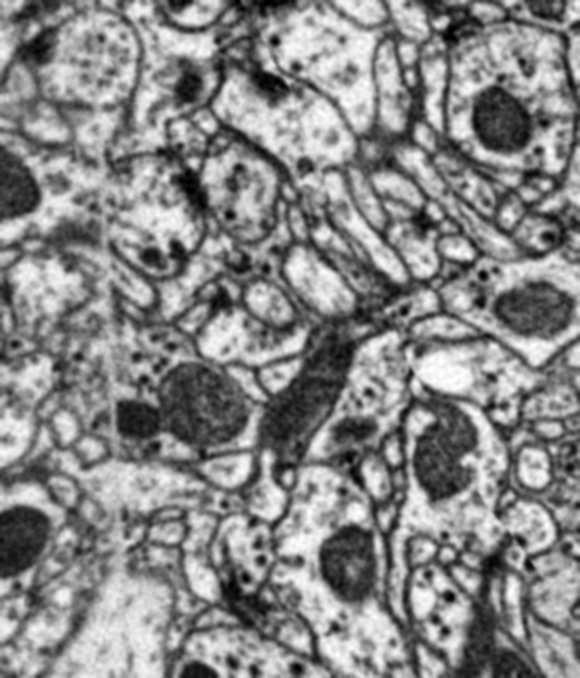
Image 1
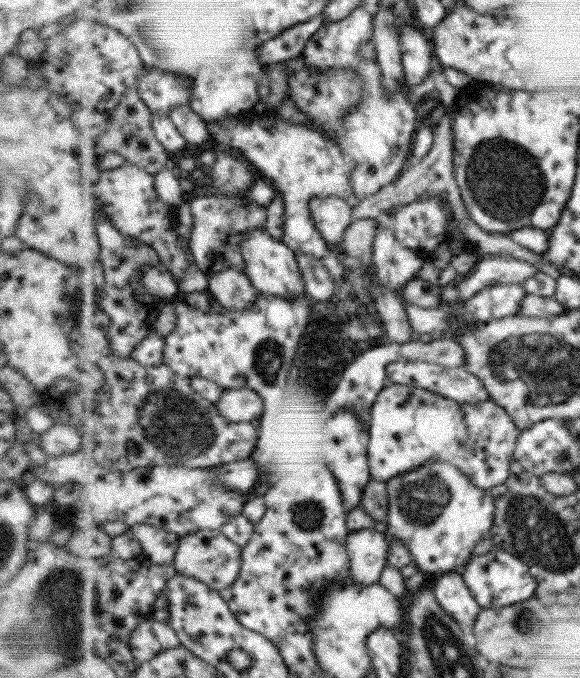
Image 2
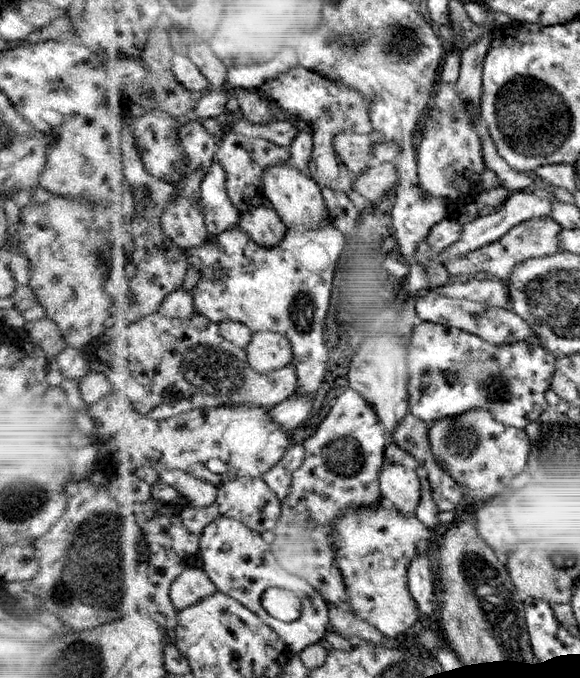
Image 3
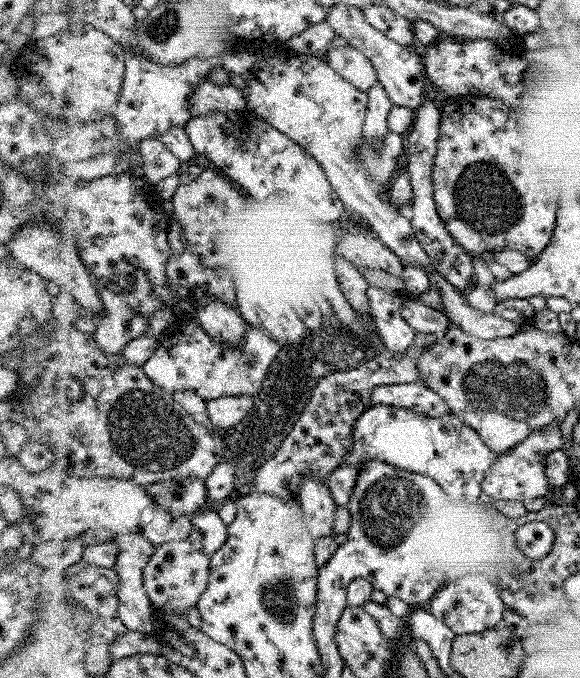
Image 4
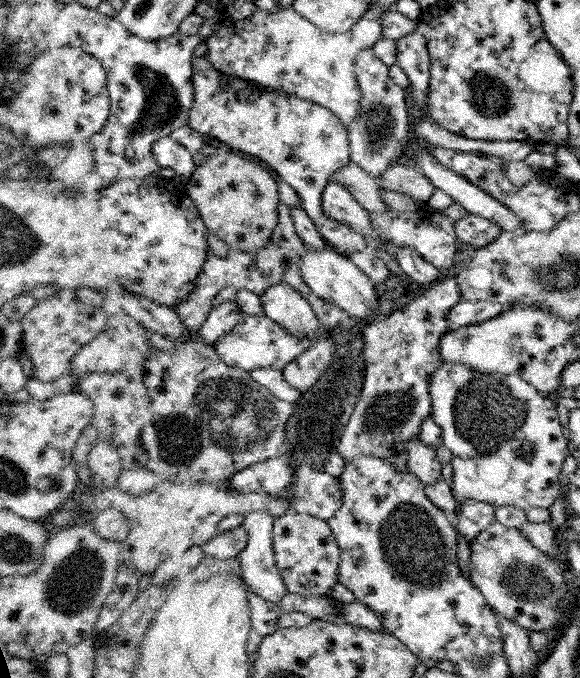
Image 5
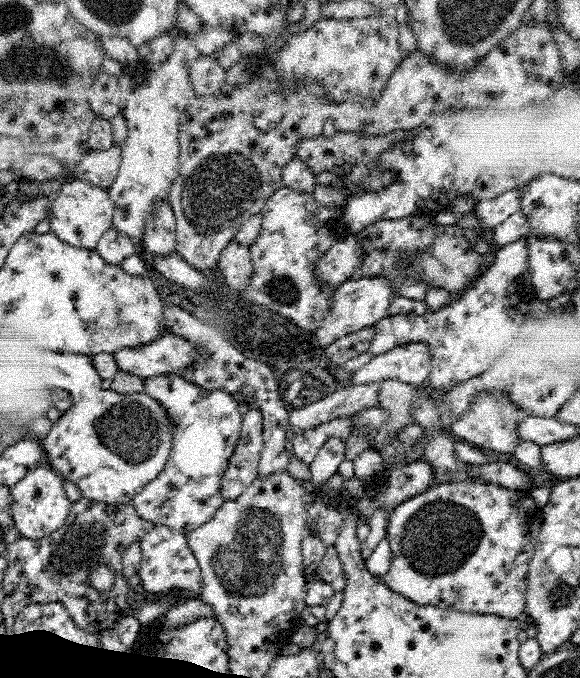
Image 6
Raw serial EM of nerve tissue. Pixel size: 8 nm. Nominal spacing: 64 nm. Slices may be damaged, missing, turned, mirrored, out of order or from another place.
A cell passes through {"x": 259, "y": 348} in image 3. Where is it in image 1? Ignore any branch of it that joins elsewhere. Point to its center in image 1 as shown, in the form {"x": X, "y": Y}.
{"x": 278, "y": 377}

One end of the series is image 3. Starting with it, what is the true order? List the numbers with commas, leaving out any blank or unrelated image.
3, 2, 6, 4, 1, 5

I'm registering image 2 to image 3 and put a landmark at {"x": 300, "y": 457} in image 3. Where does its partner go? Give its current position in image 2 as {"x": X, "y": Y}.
{"x": 262, "y": 513}

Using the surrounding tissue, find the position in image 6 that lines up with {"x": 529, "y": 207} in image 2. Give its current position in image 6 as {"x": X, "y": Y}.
{"x": 410, "y": 560}

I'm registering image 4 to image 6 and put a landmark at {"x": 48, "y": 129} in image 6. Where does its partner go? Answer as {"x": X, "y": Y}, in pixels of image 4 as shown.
{"x": 92, "y": 605}

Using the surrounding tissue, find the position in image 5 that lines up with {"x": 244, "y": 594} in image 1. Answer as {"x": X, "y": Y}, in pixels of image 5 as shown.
{"x": 313, "y": 591}

